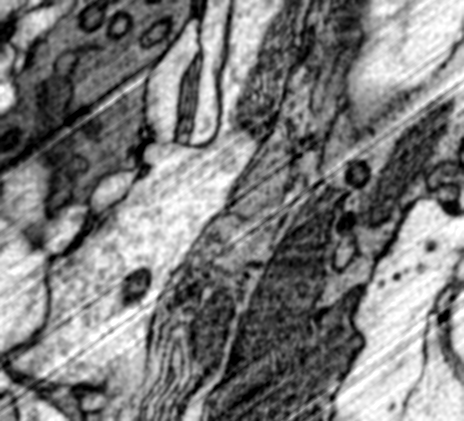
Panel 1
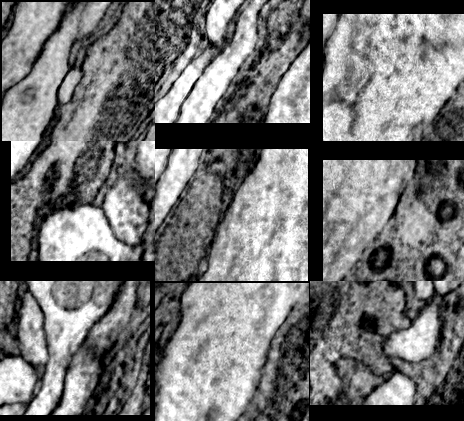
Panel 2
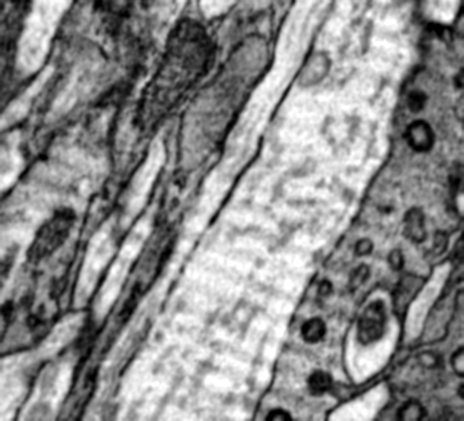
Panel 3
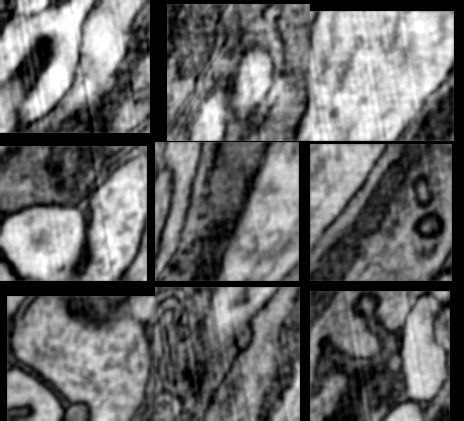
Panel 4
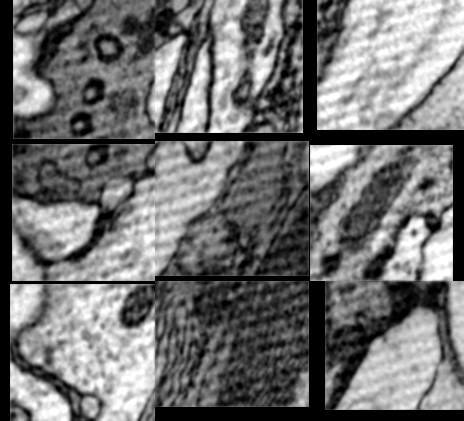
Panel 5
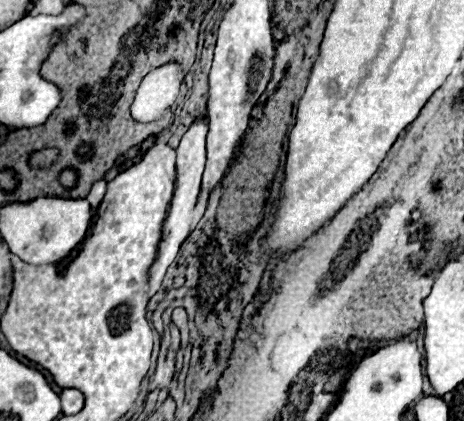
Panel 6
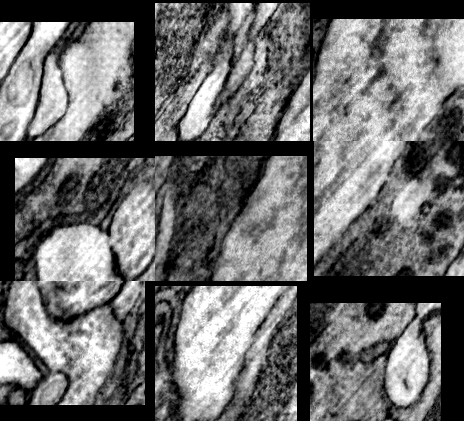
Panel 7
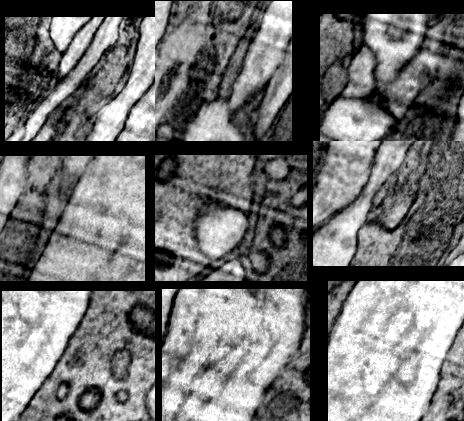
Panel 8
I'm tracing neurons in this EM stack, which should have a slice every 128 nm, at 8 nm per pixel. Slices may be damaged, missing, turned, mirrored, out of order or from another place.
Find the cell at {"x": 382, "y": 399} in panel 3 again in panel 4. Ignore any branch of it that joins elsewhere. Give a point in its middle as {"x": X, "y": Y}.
{"x": 407, "y": 418}

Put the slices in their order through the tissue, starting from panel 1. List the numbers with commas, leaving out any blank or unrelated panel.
1, 5, 6, 4, 7, 2, 8, 3

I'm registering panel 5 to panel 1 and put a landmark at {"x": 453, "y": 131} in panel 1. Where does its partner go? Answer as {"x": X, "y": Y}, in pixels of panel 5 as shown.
{"x": 460, "y": 121}

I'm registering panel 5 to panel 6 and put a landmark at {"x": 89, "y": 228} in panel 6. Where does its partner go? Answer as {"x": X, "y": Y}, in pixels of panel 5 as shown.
{"x": 101, "y": 231}

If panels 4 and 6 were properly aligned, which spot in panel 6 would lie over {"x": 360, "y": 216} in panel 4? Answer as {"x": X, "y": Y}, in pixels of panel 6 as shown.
{"x": 373, "y": 212}

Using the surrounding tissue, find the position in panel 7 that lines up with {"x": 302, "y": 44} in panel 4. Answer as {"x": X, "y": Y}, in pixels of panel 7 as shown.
{"x": 291, "y": 44}

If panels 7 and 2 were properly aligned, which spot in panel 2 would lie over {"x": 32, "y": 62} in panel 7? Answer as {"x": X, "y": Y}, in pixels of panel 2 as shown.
{"x": 55, "y": 42}

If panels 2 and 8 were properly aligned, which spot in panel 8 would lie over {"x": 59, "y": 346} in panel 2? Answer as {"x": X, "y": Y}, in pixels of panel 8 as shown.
{"x": 385, "y": 86}

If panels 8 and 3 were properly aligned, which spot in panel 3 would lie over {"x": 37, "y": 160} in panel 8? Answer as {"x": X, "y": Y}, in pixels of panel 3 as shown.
{"x": 201, "y": 145}

